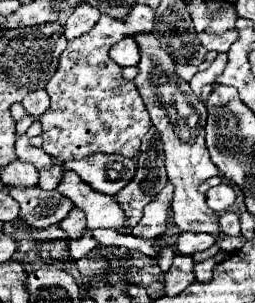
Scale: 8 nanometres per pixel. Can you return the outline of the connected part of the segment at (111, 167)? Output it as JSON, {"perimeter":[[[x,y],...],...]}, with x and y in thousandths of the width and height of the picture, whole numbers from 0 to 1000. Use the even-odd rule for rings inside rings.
{"perimeter":[[[365,508],[325,528],[278,528],[247,541],[247,554],[286,561],[365,627],[420,647],[451,647],[529,581],[529,535],[514,521],[451,508]]]}

